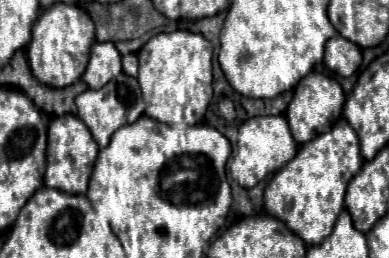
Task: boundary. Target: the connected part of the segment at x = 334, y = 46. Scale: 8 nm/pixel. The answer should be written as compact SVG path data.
M334 36L332 40L328 40L324 54L324 64L328 70L348 78L358 70L360 62L362 62L362 50L356 44L344 40L342 36Z

